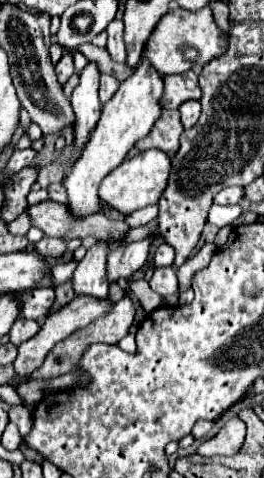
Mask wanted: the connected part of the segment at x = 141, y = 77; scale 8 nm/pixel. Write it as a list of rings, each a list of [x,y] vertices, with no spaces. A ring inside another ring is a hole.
[[[143,55],[141,63],[135,67],[135,71],[117,89],[117,95],[113,95],[103,105],[97,129],[93,131],[81,157],[73,163],[73,167],[67,171],[67,175],[63,179],[63,185],[67,187],[67,195],[69,195],[69,209],[75,215],[99,213],[99,197],[97,197],[99,183],[115,167],[119,167],[125,161],[129,149],[137,141],[141,141],[143,137],[149,135],[151,127],[161,117],[161,95],[163,95],[163,77]]]

